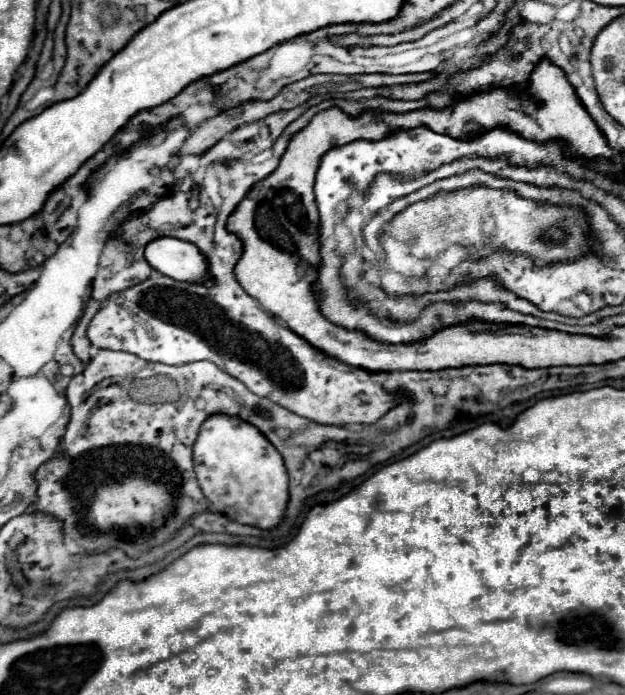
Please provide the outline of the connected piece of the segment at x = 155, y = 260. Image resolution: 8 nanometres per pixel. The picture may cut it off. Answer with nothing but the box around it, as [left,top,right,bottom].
[145,236,215,286]

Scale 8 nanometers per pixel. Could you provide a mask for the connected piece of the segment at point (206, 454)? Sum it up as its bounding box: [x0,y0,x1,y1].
[193,414,287,528]

